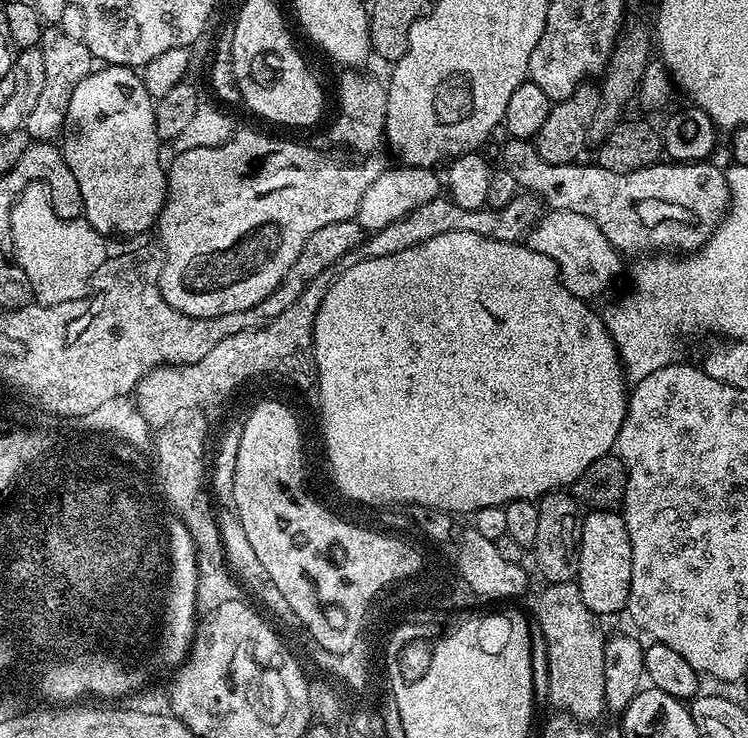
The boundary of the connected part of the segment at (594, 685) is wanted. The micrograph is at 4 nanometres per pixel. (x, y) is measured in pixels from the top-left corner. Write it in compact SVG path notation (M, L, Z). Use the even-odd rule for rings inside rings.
M567 580L561 584L548 584L545 592L536 600L536 624L540 627L540 632L544 635L544 656L548 659L548 692L552 695L552 700L557 704L561 713L567 714L574 720L581 722L596 722L600 715L605 715L606 705L604 703L604 695L606 694L606 678L604 677L604 642L606 632L600 629L601 621L595 614L588 609L586 602L582 602L582 594L580 593L579 583Z

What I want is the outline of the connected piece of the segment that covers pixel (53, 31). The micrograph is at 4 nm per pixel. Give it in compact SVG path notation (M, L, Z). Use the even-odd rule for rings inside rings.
M56 26L45 29L41 36L40 49L44 58L44 84L35 93L36 100L26 118L25 133L35 141L53 141L63 129L65 111L68 108L73 86L89 75L94 68L94 57L79 37L60 32Z

